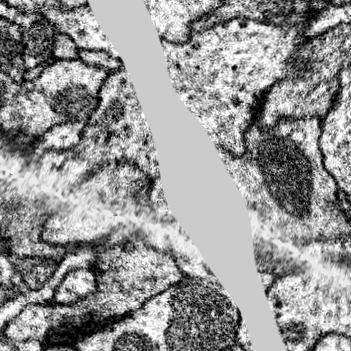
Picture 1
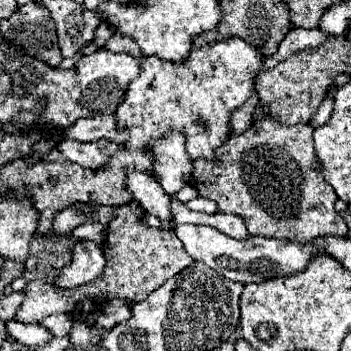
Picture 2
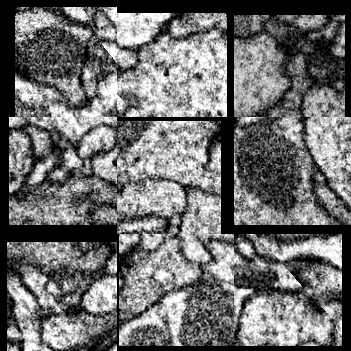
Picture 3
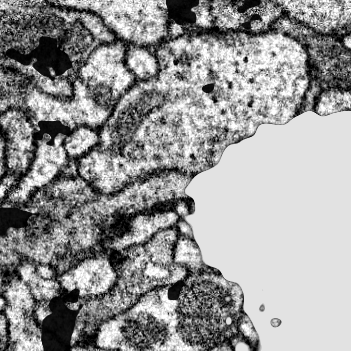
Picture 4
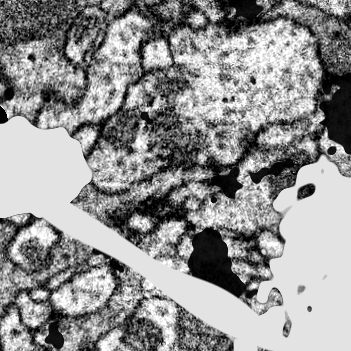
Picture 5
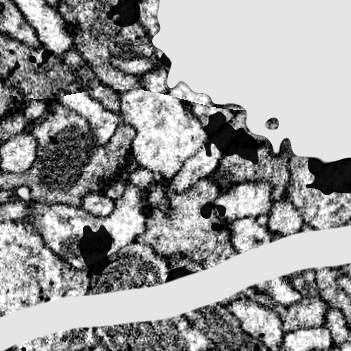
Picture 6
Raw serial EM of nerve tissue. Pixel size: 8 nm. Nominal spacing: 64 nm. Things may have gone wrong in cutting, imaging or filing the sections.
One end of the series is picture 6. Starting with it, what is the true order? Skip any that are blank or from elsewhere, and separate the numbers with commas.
6, 2, 1, 3, 4, 5

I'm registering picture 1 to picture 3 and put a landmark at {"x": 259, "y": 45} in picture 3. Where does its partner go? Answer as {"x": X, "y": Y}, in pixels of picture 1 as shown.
{"x": 299, "y": 23}

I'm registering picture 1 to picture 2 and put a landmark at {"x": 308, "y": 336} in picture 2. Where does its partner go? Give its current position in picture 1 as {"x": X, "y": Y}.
{"x": 337, "y": 329}

